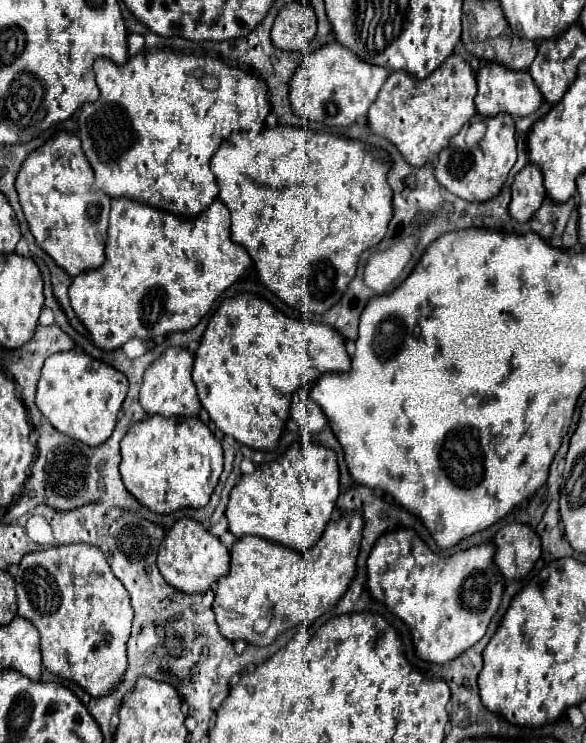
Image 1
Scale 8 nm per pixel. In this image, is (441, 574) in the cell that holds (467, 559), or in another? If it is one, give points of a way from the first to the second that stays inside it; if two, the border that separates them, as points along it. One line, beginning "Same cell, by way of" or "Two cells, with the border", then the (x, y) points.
Same cell, by way of (453, 565)

